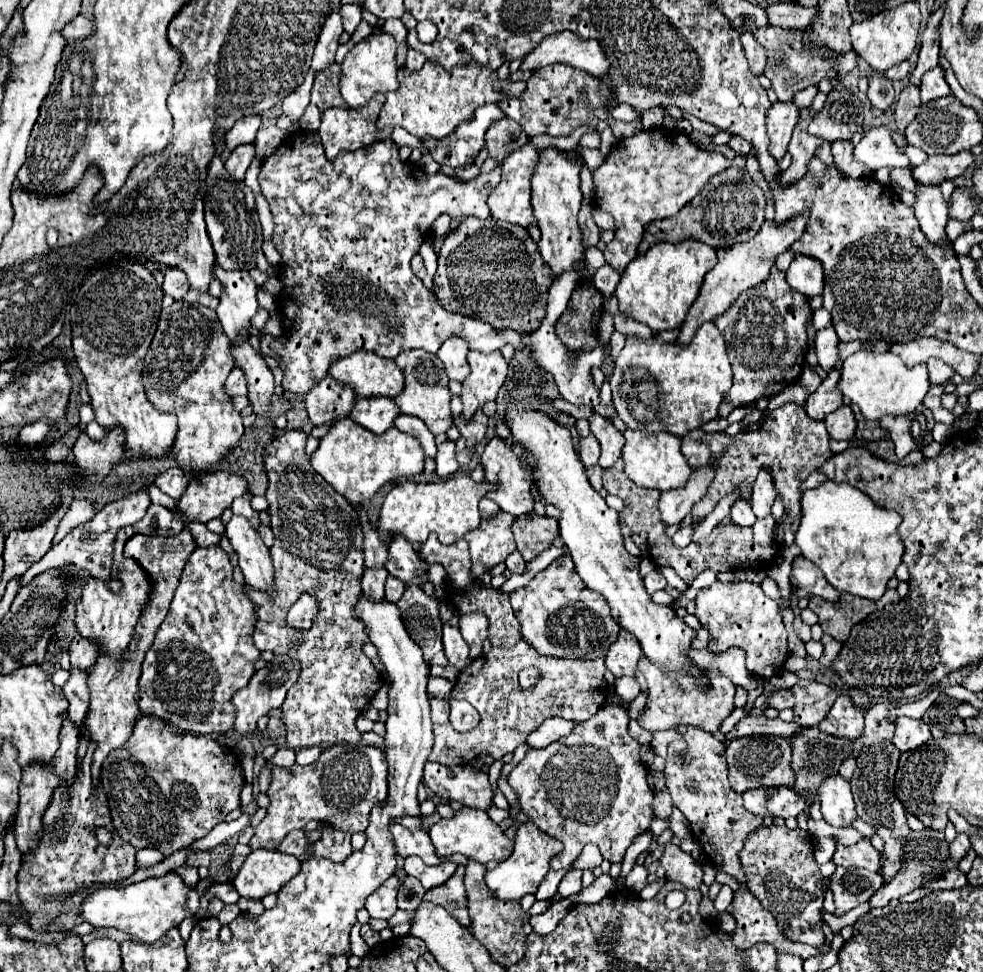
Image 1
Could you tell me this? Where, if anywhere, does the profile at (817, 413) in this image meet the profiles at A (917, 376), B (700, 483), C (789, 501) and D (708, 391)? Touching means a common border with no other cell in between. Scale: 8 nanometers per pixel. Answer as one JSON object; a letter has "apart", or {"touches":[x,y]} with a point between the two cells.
{"A":{"touches":[838,386]},"B":"apart","C":{"touches":[811,417]},"D":"apart"}

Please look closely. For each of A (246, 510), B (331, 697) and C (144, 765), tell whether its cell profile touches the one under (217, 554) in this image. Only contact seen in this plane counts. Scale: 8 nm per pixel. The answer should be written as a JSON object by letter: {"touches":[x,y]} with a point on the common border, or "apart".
{"A":"apart","B":{"touches":[254,614]},"C":{"touches":[173,728]}}

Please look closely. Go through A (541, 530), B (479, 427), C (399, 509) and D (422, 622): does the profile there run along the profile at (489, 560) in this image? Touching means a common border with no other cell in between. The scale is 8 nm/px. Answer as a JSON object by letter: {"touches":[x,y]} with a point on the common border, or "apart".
{"A":{"touches":[513,534]},"B":"apart","C":{"touches":[473,529]},"D":"apart"}

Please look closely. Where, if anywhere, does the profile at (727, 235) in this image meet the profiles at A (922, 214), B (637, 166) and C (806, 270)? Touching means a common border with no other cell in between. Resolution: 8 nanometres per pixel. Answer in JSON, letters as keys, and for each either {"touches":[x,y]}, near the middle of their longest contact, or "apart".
{"A":"apart","B":{"touches":[685,206]},"C":"apart"}

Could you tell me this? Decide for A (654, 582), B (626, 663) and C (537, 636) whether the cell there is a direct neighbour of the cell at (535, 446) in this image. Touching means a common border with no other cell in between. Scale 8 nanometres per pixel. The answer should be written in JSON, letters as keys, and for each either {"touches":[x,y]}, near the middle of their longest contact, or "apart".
{"A":{"touches":[645,587]},"B":{"touches":[635,637]},"C":{"touches":[593,590]}}

